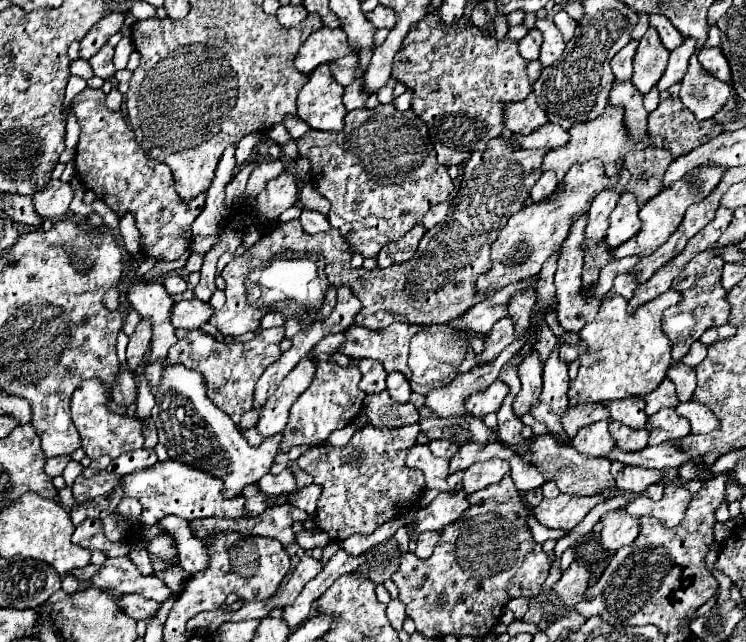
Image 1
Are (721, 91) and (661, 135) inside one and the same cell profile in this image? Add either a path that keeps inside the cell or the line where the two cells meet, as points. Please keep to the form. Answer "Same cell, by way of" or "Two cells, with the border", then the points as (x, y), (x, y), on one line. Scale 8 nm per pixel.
Two cells, with the border (680, 82), (681, 90), (679, 95), (684, 106), (698, 120), (708, 121), (712, 119)

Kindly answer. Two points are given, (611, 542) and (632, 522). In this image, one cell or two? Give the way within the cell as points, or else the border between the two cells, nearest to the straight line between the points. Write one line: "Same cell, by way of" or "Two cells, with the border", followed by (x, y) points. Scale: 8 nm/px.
Same cell, by way of (622, 530)

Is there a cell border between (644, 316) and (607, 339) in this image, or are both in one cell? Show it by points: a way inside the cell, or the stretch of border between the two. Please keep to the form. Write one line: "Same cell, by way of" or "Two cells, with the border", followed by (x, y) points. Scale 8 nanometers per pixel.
Same cell, by way of (626, 328)

